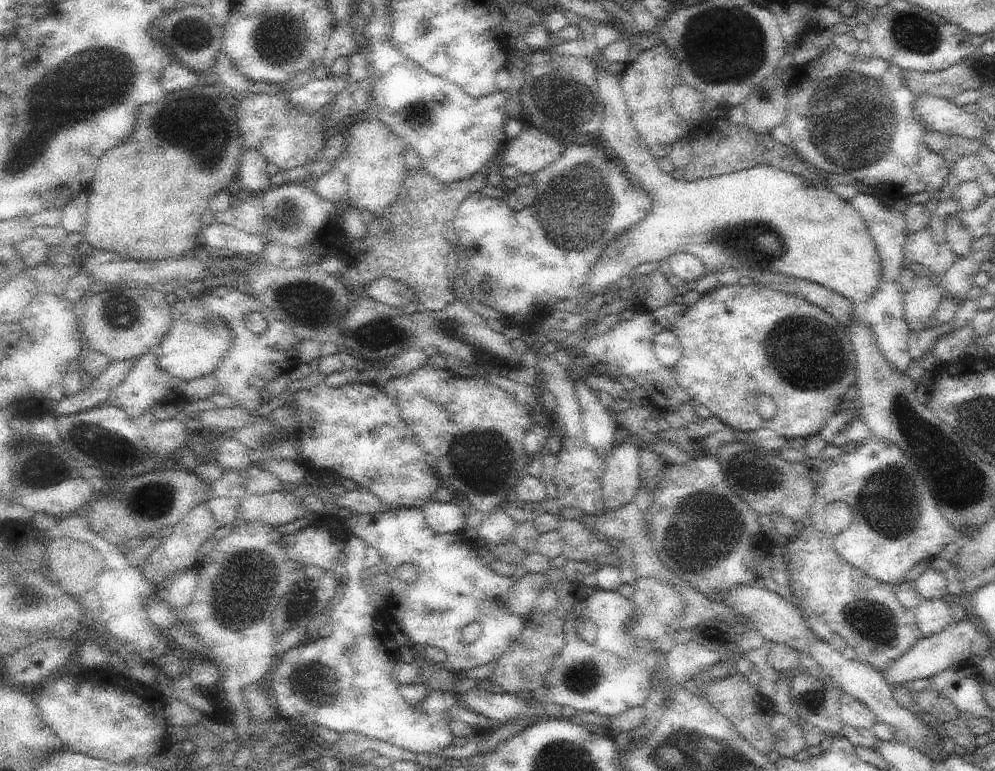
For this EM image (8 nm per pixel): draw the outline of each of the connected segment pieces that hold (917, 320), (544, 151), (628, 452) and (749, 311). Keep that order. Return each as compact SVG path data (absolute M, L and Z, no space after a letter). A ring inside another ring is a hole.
M915 276L912 288L906 296L905 308L911 332L936 326L935 314L945 296L942 286L934 279Z
M524 124L522 132L507 140L501 150L501 165L510 164L522 174L536 174L554 164L565 148L559 139L532 124Z
M628 437L618 443L614 452L607 458L603 474L603 497L605 512L609 513L632 502L641 489L639 449L631 444Z
M736 283L735 285L724 285L708 294L703 294L694 306L688 307L685 313L677 318L672 331L680 339L683 346L682 358L673 368L677 381L686 389L693 403L704 404L712 416L717 416L725 425L732 427L734 430L754 432L758 429L770 429L782 438L807 439L820 432L824 428L824 424L832 416L836 416L840 410L843 396L857 384L857 360L855 352L852 350L853 344L850 342L846 330L834 320L834 317L828 314L828 311L822 310L819 306L804 300L801 296L780 292L761 284L754 283L740 286ZM760 394L770 396L777 406L776 414L770 419L764 419L754 406L755 399Z

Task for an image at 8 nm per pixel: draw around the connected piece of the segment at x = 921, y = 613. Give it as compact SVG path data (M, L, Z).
M922 599L914 613L921 637L938 634L956 618L954 606L942 599Z

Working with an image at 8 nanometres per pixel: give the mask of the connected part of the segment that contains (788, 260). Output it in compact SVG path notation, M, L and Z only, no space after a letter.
M598 68L597 89L604 105L600 142L616 157L625 172L635 176L638 186L650 195L652 206L638 224L632 226L631 230L619 234L600 255L584 288L588 295L604 293L610 284L619 282L623 276L634 275L634 269L638 264L664 264L674 253L695 254L708 270L732 266L748 276L756 271L768 271L806 279L832 289L854 304L866 305L875 295L883 281L883 262L865 218L853 204L842 200L824 186L814 186L811 180L802 175L780 170L780 167L766 163L740 172L694 182L688 182L684 178L675 179L670 173L660 170L658 159L635 129L622 90L621 75Z

